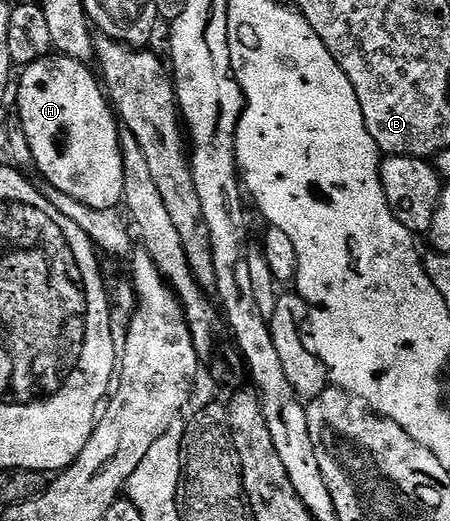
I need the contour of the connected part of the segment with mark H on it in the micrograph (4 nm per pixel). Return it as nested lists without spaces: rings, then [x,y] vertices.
[[[61,54],[51,55],[24,68],[22,85],[18,88],[17,115],[21,117],[37,170],[43,172],[45,183],[70,195],[84,206],[95,210],[117,209],[123,203],[124,170],[122,147],[118,144],[120,124],[104,95],[104,88],[80,60]]]

